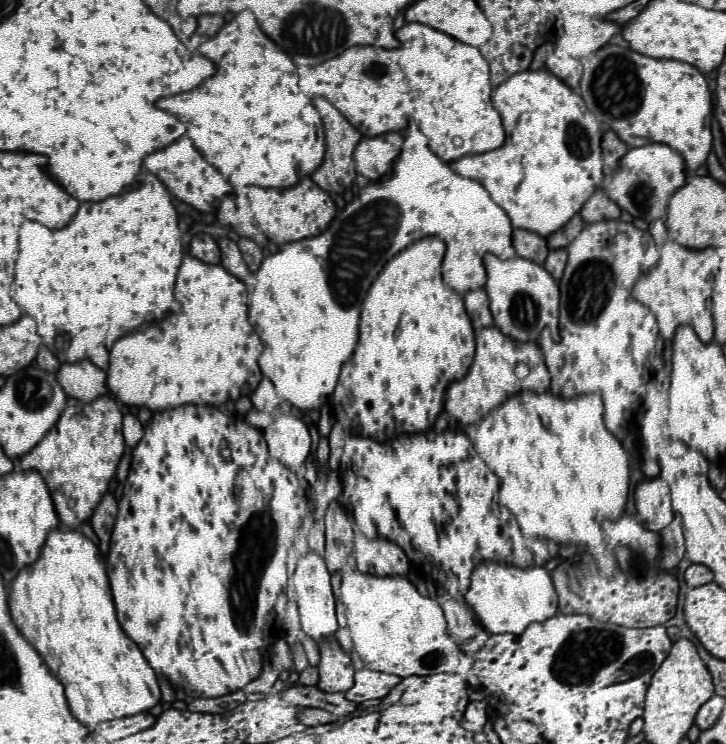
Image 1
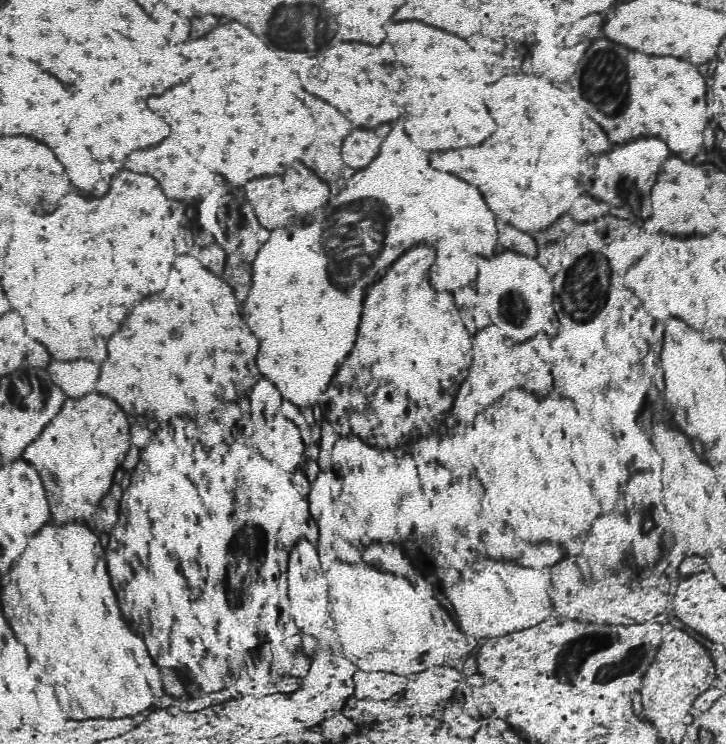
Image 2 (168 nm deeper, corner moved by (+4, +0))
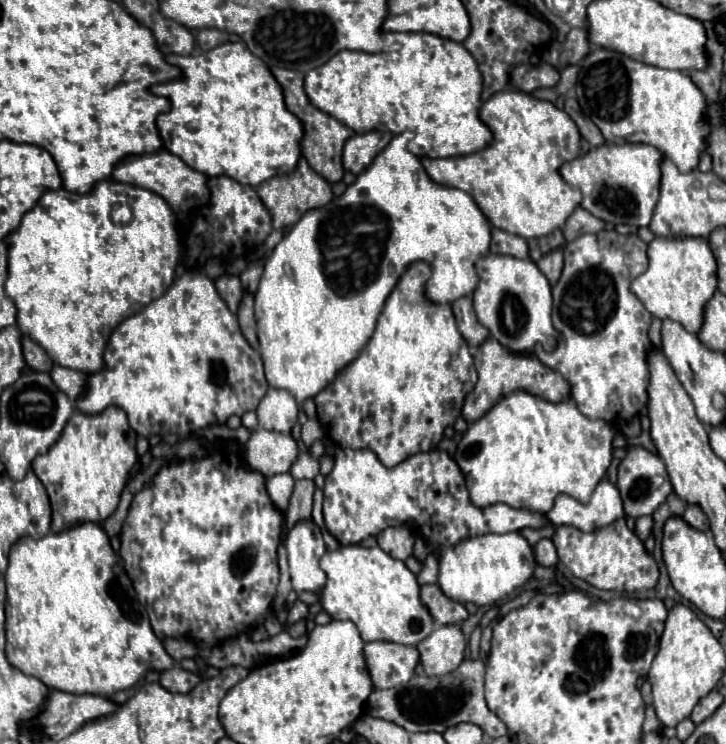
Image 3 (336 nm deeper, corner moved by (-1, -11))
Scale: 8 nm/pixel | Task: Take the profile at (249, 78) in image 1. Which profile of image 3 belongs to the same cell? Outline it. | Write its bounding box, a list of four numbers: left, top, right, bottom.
[151,40,305,188]

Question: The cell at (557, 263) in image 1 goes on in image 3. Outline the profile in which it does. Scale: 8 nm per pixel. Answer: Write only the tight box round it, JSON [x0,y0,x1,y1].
[537,250,563,286]

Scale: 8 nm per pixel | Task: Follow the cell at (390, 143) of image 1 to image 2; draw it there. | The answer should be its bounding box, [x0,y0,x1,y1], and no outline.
[344,129,382,171]

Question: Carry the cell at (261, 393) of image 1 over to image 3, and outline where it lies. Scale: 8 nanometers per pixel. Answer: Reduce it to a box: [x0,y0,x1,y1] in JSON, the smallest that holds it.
[257,388,299,432]

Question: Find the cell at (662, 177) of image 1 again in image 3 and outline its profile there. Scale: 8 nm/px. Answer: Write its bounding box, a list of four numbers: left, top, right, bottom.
[561,144,663,228]

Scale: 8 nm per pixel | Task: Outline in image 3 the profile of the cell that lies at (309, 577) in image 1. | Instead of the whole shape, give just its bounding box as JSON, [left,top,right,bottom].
[287,522,327,592]

